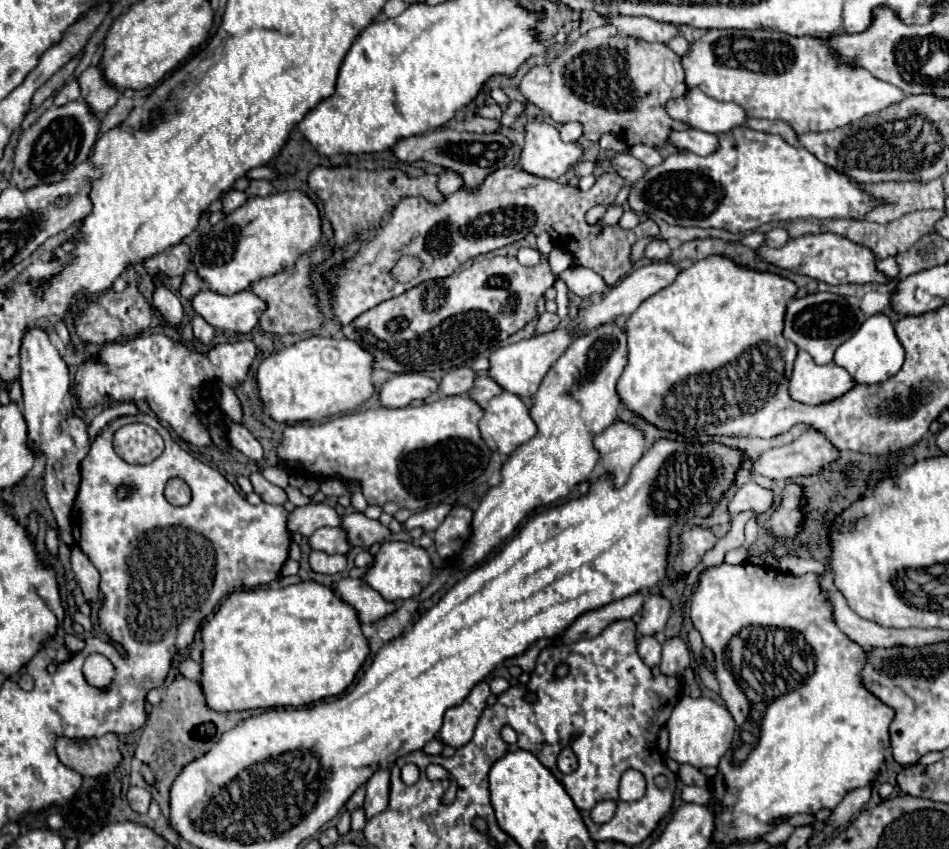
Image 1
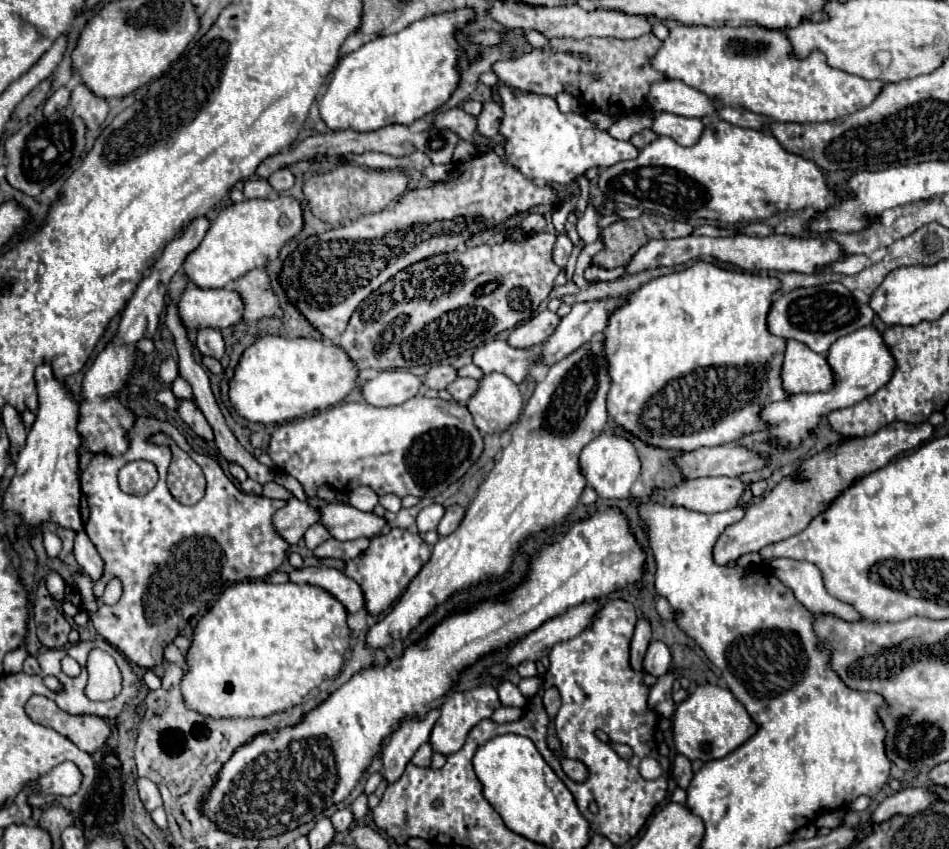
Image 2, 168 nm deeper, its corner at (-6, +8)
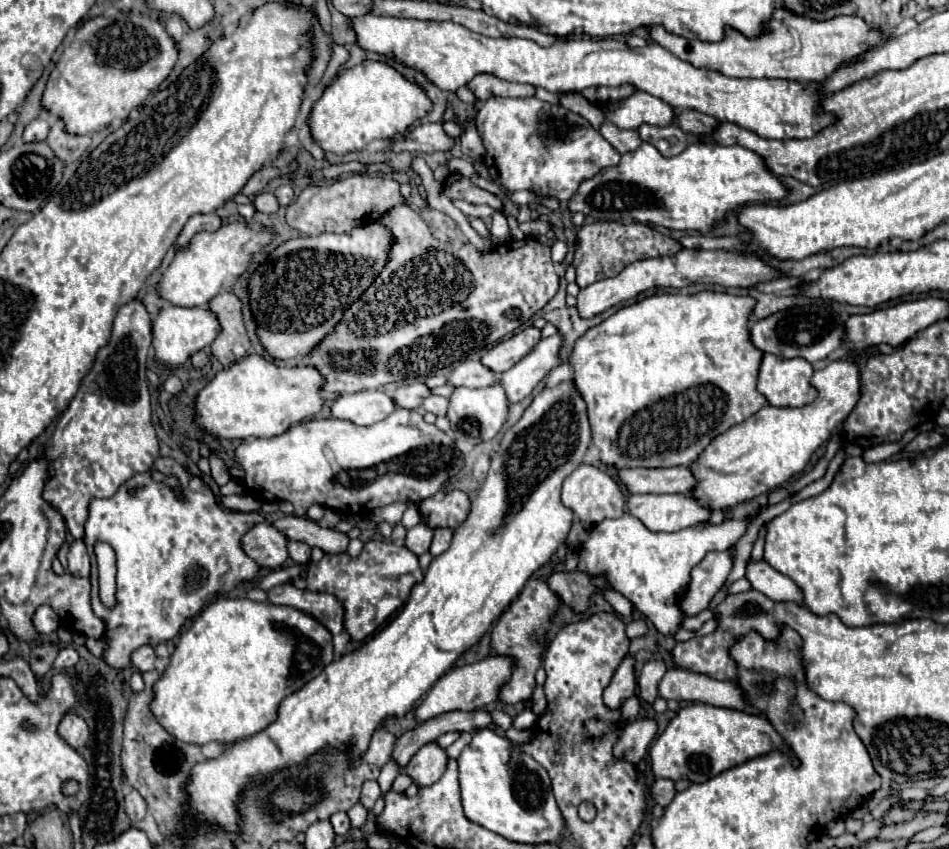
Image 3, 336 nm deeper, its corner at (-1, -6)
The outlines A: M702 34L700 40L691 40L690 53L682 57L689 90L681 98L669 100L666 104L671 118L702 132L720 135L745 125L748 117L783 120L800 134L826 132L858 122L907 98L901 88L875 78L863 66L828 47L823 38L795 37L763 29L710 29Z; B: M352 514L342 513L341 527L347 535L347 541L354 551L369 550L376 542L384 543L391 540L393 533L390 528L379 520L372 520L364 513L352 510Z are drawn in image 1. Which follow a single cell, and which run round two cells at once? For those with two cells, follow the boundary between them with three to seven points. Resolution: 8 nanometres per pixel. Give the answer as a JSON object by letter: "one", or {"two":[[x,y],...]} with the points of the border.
{"A":{"two":[[689,89],[699,87],[711,97],[722,101],[734,101],[749,116]]},"B":"one"}

